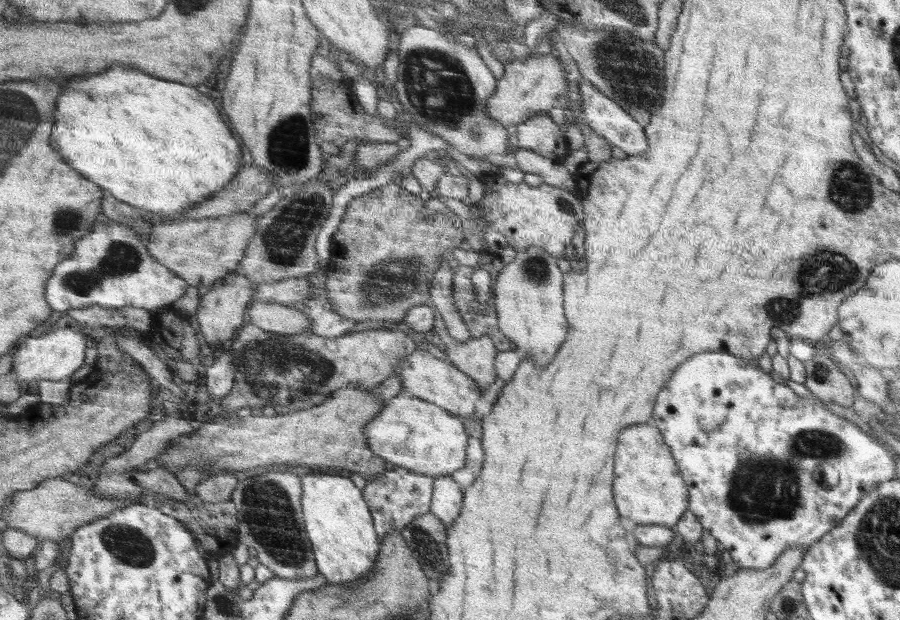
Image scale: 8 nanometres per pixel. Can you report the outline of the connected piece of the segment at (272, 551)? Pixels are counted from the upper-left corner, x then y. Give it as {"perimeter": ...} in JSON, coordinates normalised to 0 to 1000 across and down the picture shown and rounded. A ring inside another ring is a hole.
{"perimeter":[[[318,756],[316,763],[298,761],[292,766],[279,763],[277,771],[268,776],[260,794],[259,806],[266,818],[267,866],[266,871],[278,884],[284,887],[288,910],[297,913],[304,931],[349,932],[353,926],[346,874],[341,865],[340,845],[337,839],[337,784],[331,756]]]}

